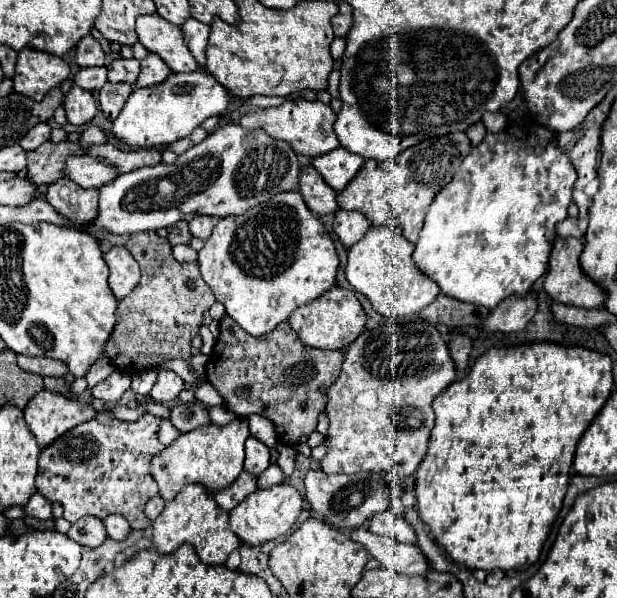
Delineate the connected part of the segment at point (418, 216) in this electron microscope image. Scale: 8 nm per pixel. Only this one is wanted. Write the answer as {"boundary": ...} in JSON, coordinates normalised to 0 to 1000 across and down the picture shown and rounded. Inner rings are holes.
{"boundary":[[[729,222],[720,229],[700,229],[681,242],[661,246],[642,266],[609,269],[593,266],[580,293],[548,323],[548,346],[590,356],[603,376],[652,380],[655,396],[674,406],[687,376],[687,349],[700,339],[703,326],[729,306],[736,286],[762,256],[762,232],[755,222]],[[681,273],[681,276],[677,276]]]}

